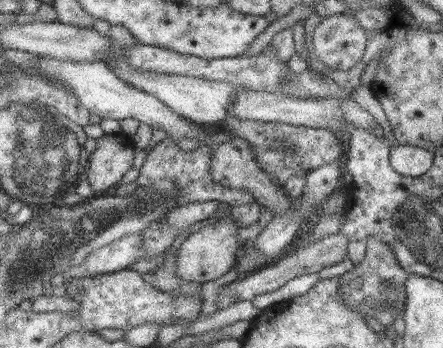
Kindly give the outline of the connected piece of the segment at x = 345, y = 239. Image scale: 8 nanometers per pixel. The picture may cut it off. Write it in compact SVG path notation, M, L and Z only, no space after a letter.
M342 232L327 235L317 241L312 240L307 246L299 247L294 254L287 255L277 264L266 265L252 273L248 273L247 277L242 280L239 281L236 279L220 288L225 289L225 291L231 291L235 295L235 299L239 299L240 301L253 300L256 295L276 291L294 277L307 273L320 273L326 266L336 265L344 261L348 257L346 248L350 240L348 235Z

